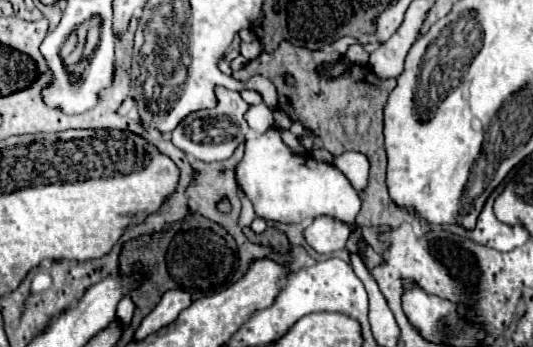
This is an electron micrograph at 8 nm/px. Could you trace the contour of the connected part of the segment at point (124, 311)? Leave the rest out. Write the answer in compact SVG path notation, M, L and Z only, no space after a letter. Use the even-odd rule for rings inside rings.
M125 296L125 298L119 302L119 306L117 306L117 316L119 316L119 320L123 320L125 324L129 324L129 322L131 322L131 316L133 316L133 310L135 310L133 300L131 300L129 296Z

